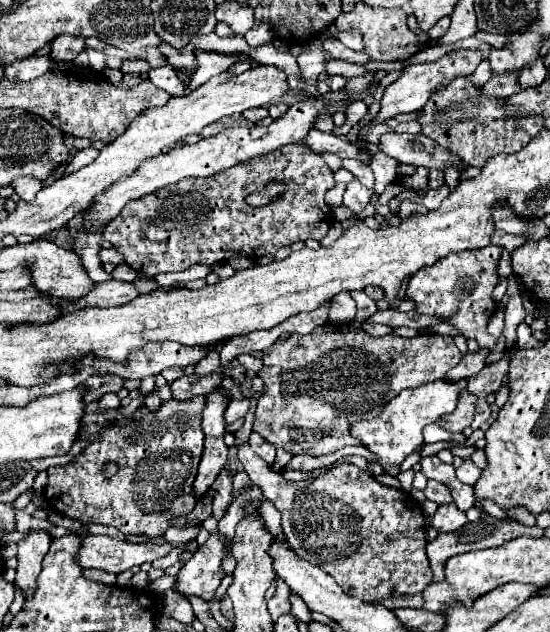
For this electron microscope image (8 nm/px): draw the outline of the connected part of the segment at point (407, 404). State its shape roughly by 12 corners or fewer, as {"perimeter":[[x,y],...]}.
{"perimeter":[[467,380],[405,388],[351,434],[383,468],[425,444],[423,428],[451,414]]}

